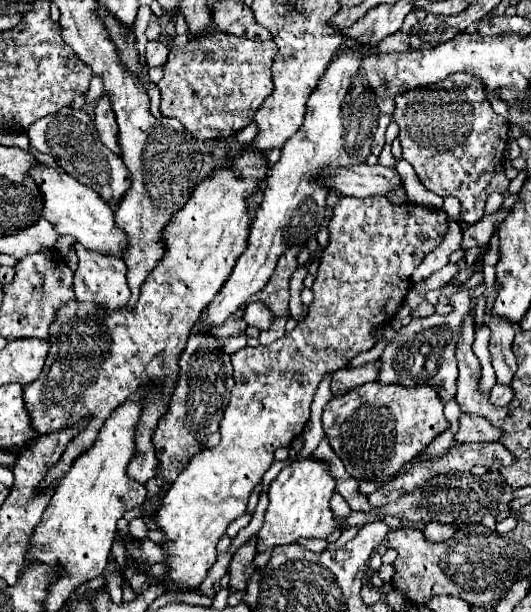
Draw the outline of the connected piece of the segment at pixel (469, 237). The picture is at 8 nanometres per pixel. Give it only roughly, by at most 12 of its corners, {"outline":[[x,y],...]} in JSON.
{"outline":[[509,208],[465,226],[461,248],[485,246]]}

